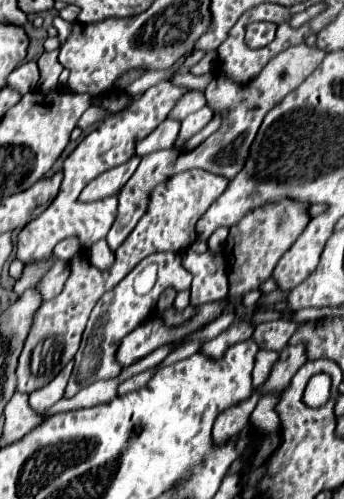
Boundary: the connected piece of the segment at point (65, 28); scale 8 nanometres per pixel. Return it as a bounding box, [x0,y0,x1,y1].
[52,16,73,45]

